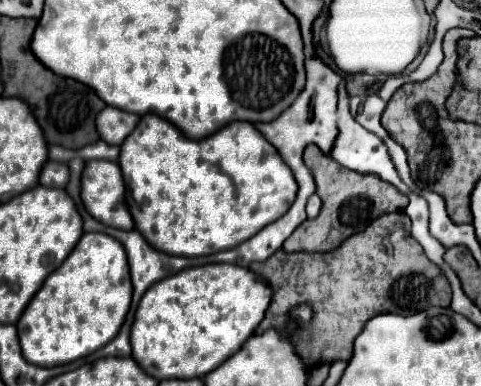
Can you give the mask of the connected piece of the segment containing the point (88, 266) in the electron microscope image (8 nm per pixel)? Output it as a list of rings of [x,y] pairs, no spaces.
[[[84,233],[68,259],[44,281],[44,285],[32,297],[20,321],[16,323],[22,355],[30,363],[36,363],[40,367],[54,367],[94,353],[118,335],[130,309],[130,301],[132,283],[128,279],[128,261],[124,255],[124,247],[120,247],[116,239],[104,233]]]

